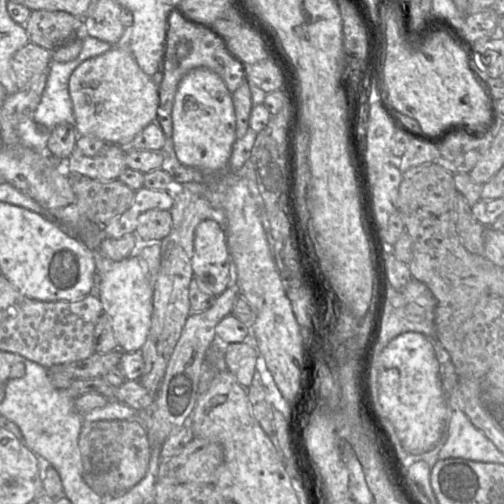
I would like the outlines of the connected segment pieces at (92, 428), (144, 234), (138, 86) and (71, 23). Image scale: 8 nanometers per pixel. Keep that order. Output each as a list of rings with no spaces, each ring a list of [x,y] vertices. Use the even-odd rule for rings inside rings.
[[[99,420],[83,424],[79,449],[86,484],[104,499],[117,497],[146,474],[151,449],[147,433],[137,420]]]
[[[150,209],[141,213],[135,231],[140,243],[161,242],[172,227],[168,210]]]
[[[126,38],[108,52],[85,60],[69,78],[69,94],[78,135],[95,137],[115,145],[130,142],[148,124],[156,120],[159,104],[158,88],[152,77],[145,74],[137,64]]]
[[[31,11],[24,27],[30,42],[53,52],[83,35],[83,18],[64,11]]]

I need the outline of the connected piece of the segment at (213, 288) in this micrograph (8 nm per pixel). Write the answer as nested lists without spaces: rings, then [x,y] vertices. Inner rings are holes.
[[[213,219],[203,220],[197,225],[191,266],[199,289],[213,297],[219,296],[234,282],[234,266],[226,244],[224,225]]]

